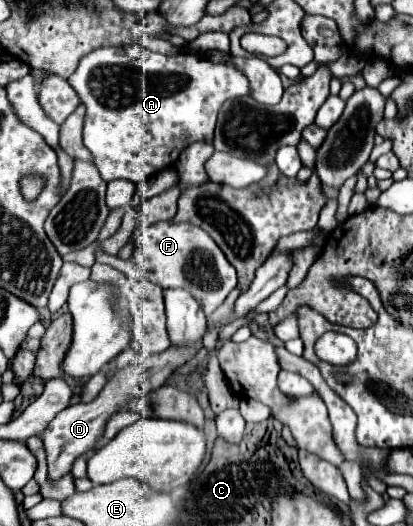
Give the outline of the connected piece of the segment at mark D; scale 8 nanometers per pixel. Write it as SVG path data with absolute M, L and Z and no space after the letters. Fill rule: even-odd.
M126 367L122 371L116 371L110 381L104 385L104 389L98 393L96 399L92 399L90 403L78 403L78 405L70 405L68 409L64 409L62 413L56 415L56 419L52 421L52 425L48 425L46 433L42 435L44 447L46 447L46 455L48 455L48 479L54 483L58 479L62 479L64 475L68 475L72 471L72 465L78 457L92 453L98 447L98 441L104 435L106 423L108 419L126 409L128 403L132 399L136 399L136 395L140 393L140 383L138 383L138 375L132 367Z

